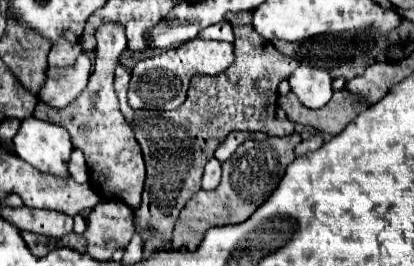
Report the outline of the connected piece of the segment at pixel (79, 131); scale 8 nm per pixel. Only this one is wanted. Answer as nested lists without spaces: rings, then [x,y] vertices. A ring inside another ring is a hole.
[[[104,27],[96,33],[96,57],[94,57],[94,71],[90,75],[88,87],[82,91],[78,99],[74,99],[68,107],[54,109],[46,103],[38,103],[34,115],[38,119],[50,119],[50,123],[60,123],[72,135],[74,147],[82,149],[86,155],[86,163],[90,173],[90,183],[96,187],[98,195],[102,197],[116,197],[124,201],[128,207],[136,209],[140,205],[140,195],[144,187],[144,159],[132,129],[124,121],[118,95],[114,91],[114,69],[120,63],[120,55],[124,51],[124,29],[122,27]]]

